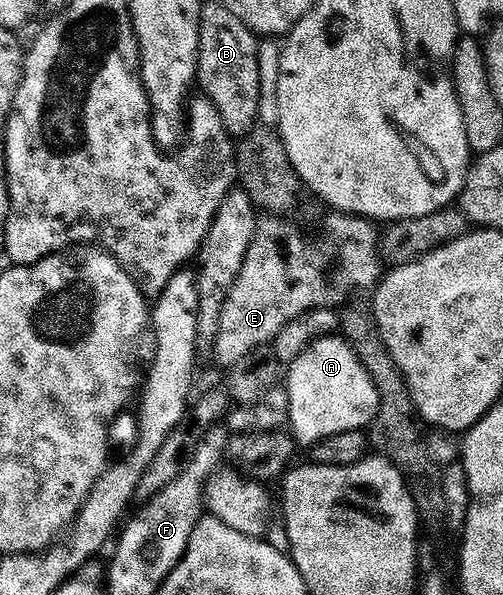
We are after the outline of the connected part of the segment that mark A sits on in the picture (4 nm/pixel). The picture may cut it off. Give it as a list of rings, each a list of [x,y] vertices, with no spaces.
[[[342,336],[322,337],[321,340],[312,343],[289,366],[285,373],[285,381],[286,377],[285,388],[289,395],[289,432],[294,437],[296,446],[310,447],[345,431],[357,433],[366,430],[374,422],[379,406],[377,387],[373,387],[365,367],[359,362],[359,356]]]

